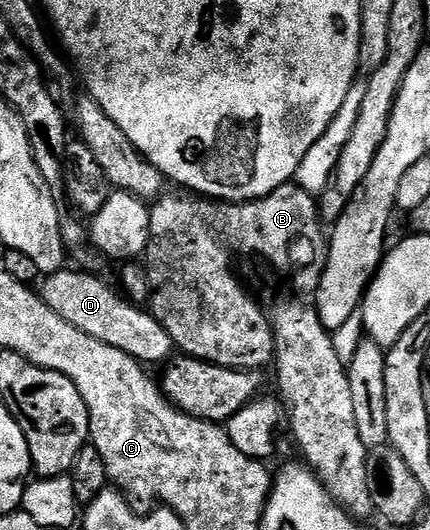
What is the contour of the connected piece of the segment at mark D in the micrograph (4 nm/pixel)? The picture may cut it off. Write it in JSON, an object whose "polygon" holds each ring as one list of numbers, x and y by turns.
{"polygon":[[65,268,43,279,44,286,40,288,40,295,44,303,67,323,96,340,102,340,104,344,126,352,143,365,151,366,156,362,162,364,169,361,175,346,162,324,149,311,132,306,134,304,125,297,120,298,99,278,99,275,89,271]]}

